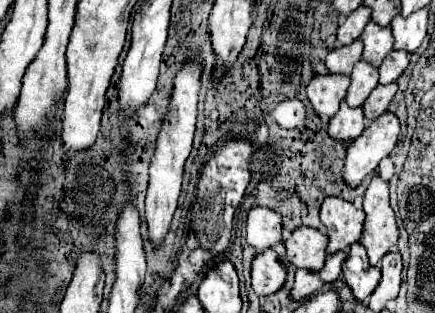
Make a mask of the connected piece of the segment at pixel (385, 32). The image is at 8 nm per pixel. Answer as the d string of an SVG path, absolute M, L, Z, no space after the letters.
M372 21L364 27L362 41L364 41L362 59L374 65L380 65L384 57L394 49L394 35L390 33L390 27L380 27L380 25L374 25Z

